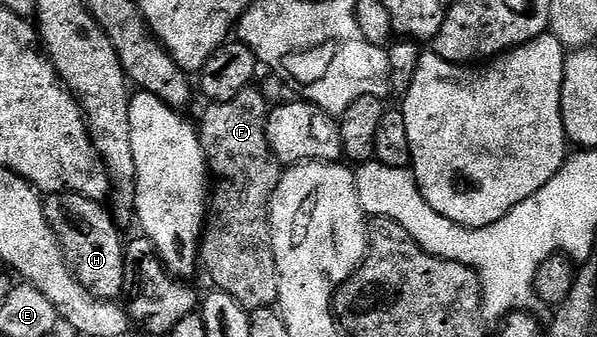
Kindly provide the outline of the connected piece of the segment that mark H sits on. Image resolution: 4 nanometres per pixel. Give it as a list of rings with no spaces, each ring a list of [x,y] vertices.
[[[53,193],[44,200],[43,210],[45,219],[49,219],[49,227],[53,227],[61,243],[71,274],[100,301],[115,301],[122,298],[125,293],[123,287],[125,283],[125,255],[123,254],[125,237],[119,234],[120,226],[109,212],[108,206],[76,193]]]

